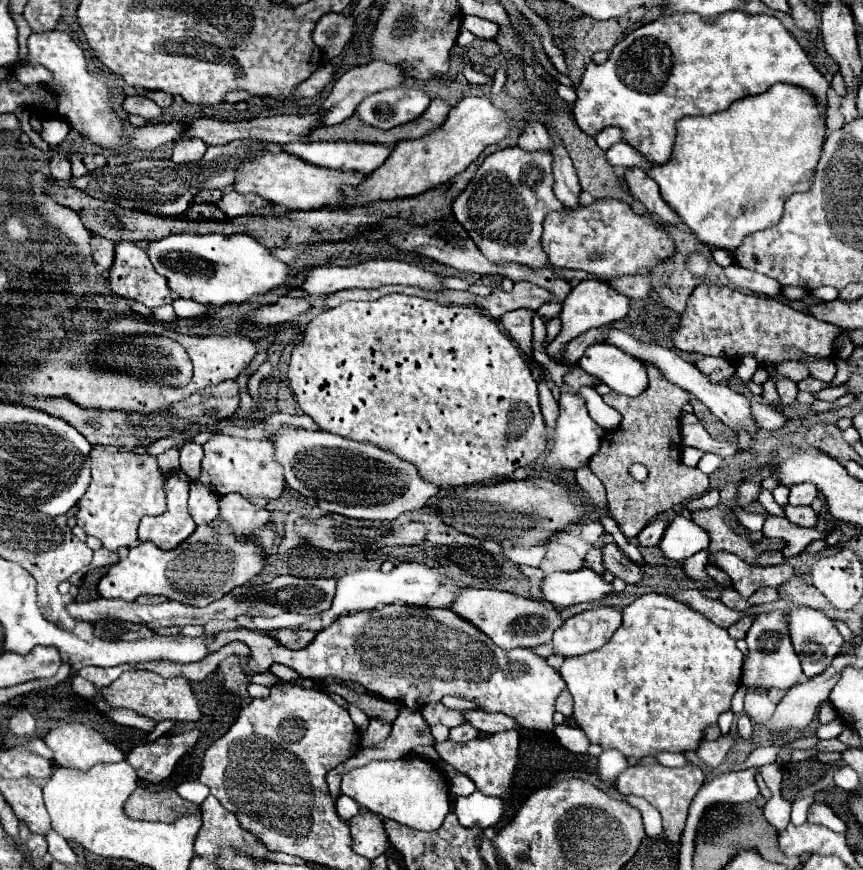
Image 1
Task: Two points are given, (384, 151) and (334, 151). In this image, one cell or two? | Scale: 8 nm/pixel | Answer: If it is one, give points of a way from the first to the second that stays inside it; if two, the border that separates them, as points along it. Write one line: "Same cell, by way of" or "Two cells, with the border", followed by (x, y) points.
Same cell, by way of (353, 162)

